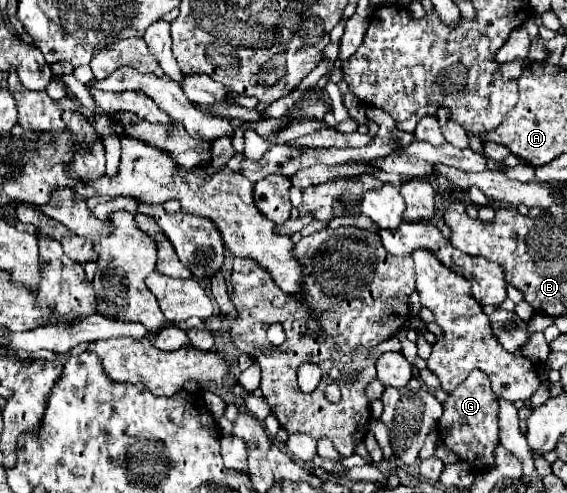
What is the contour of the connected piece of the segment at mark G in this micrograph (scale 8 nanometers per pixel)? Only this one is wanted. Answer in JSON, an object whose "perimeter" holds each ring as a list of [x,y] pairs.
{"perimeter":[[[472,370],[466,382],[458,386],[448,400],[444,402],[444,414],[438,424],[438,432],[444,444],[454,450],[464,462],[472,464],[478,470],[486,470],[494,462],[494,448],[498,440],[498,400],[490,386],[490,380],[482,370]]]}

